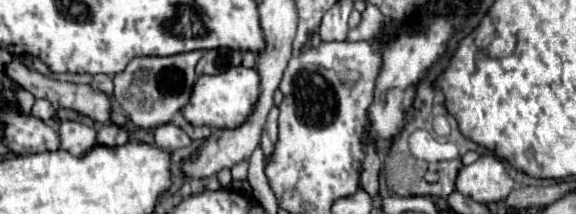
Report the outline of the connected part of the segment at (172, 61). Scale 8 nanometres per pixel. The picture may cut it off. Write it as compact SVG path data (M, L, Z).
M195 50L195 52L175 54L175 56L167 56L167 58L159 58L159 56L141 56L141 58L135 58L135 60L131 60L127 64L127 68L123 72L119 72L119 74L113 76L113 86L115 86L113 98L121 104L121 108L127 112L129 120L135 126L141 126L141 128L157 128L159 124L167 124L189 102L191 88L195 84L195 64L197 64L197 60L201 56L203 56L203 52L201 50Z

